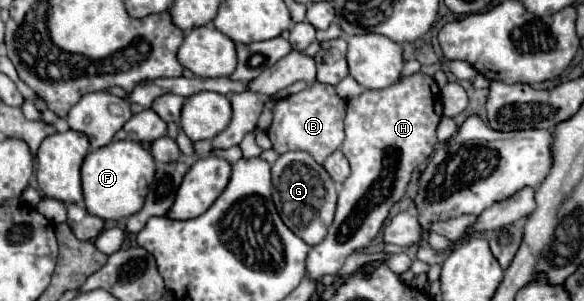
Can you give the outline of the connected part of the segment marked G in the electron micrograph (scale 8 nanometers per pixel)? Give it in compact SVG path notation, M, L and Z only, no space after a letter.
M305 150L281 154L277 162L271 166L271 178L273 178L273 202L285 226L291 232L295 232L301 240L305 240L309 246L319 244L327 236L327 228L331 226L335 216L337 190L333 178Z

